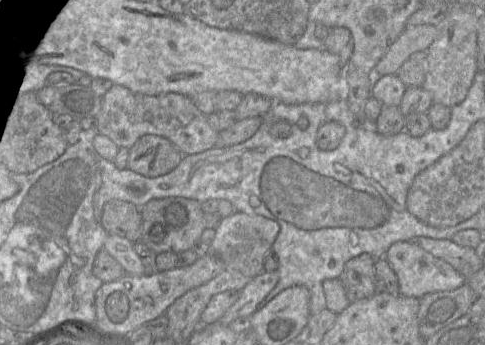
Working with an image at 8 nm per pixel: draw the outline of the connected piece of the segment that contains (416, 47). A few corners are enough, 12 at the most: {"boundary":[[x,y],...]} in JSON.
{"boundary":[[436,25],[407,26],[377,63],[397,74],[413,53],[427,51]]}

